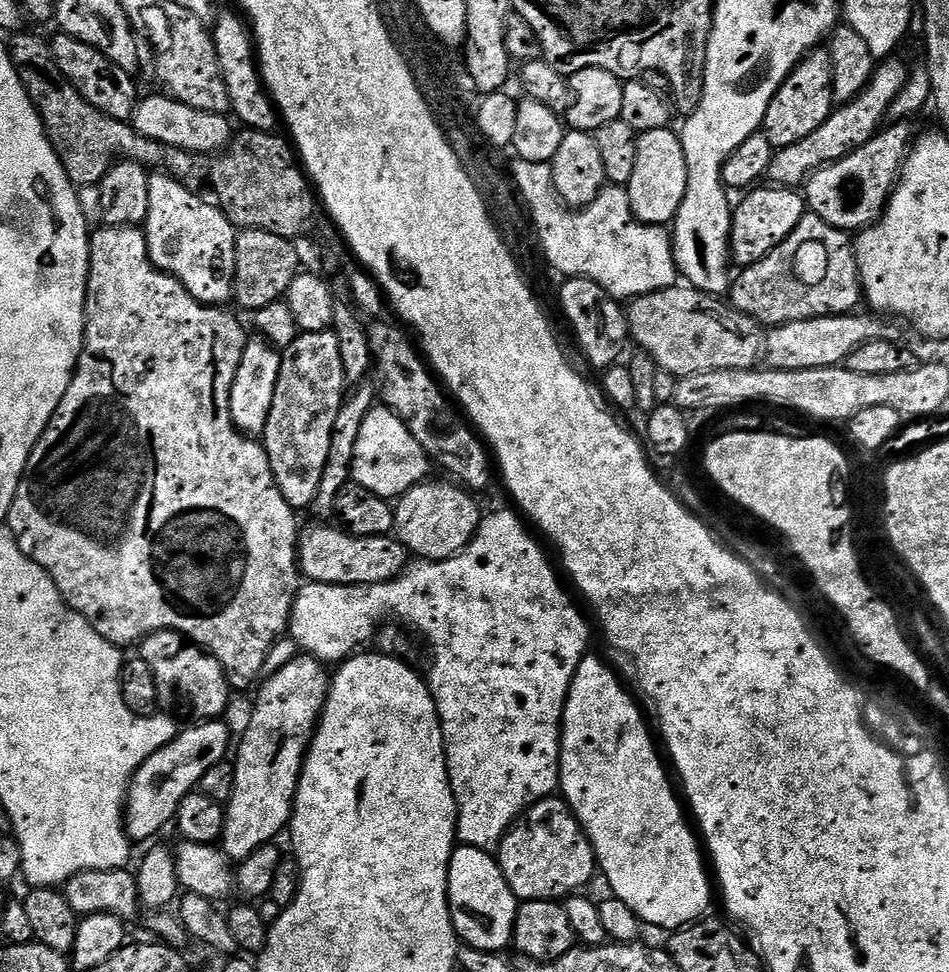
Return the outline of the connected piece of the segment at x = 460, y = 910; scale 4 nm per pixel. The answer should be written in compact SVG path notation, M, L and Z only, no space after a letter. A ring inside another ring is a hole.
M460 846L453 851L448 867L448 909L456 935L465 945L499 953L512 942L518 901L500 869L499 859L483 848Z

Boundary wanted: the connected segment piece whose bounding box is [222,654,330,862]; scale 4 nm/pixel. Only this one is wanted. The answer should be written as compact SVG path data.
M297 654L290 663L282 666L282 670L271 673L259 685L260 693L256 696L256 705L252 708L252 717L248 720L248 725L244 728L244 737L240 740L240 749L236 752L234 763L236 765L236 773L234 774L234 794L228 799L226 811L224 813L224 834L222 837L222 851L229 861L239 862L244 860L250 854L254 854L254 850L258 850L263 844L271 844L277 838L276 835L280 831L289 827L292 818L292 804L296 801L296 787L300 781L300 772L304 768L304 758L308 755L308 747L312 745L312 736L316 732L316 726L320 722L320 714L324 710L324 704L328 700L328 685L330 683L330 672L327 672L325 661L316 659L315 656L307 654Z

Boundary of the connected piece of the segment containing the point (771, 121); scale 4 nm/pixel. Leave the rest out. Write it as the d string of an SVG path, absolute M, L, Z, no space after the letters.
M817 50L801 60L800 65L782 82L778 94L770 102L764 115L762 131L774 150L794 146L802 138L810 138L834 110L832 99L832 57L827 51Z

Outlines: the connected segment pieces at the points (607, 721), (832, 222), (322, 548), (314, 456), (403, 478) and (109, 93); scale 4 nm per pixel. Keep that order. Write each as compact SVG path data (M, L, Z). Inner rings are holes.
M585 655L584 661L578 666L568 691L568 700L564 704L559 791L572 807L578 823L584 827L596 852L599 871L612 887L611 895L626 902L626 906L630 906L630 910L634 910L634 914L638 914L645 925L679 930L699 921L696 919L703 914L708 904L710 872L697 833L692 833L684 821L685 809L682 804L680 809L672 793L672 784L664 773L664 764L652 745L652 736L635 702L628 697L619 678L598 657L592 655Z
M889 123L870 142L866 142L846 158L827 164L825 168L812 173L802 188L802 195L811 215L822 218L822 222L849 234L859 233L876 223L888 204L900 168L904 165L904 158L913 143L914 131L912 132L910 124Z
M316 522L313 528L308 528L299 533L298 536L298 563L300 570L305 581L313 584L381 584L382 582L390 582L394 578L398 578L404 572L404 569L408 567L410 563L410 553L408 549L403 548L400 545L399 540L396 539L395 535L389 534L387 536L352 536L349 532L344 531L339 526L333 526L333 528L327 528L327 523Z
M331 330L301 331L296 340L283 349L280 357L274 406L270 406L270 418L266 418L262 437L274 482L294 509L311 509L322 482L322 470L326 470L326 457L330 455L334 418L338 418L338 410L345 399L346 385L338 338Z
M373 406L366 414L366 418L362 422L362 430L358 434L358 446L354 450L354 462L350 473L351 479L379 496L399 498L405 496L415 484L422 484L429 479L428 468L430 469L428 455L422 450L422 446L414 436L408 432L408 427L388 408Z
M56 34L56 37L51 37L50 47L58 70L62 70L62 74L70 82L70 86L74 86L74 90L78 90L78 94L82 94L82 98L86 98L86 102L90 102L90 106L94 106L102 114L115 120L131 121L138 103L136 84L132 81L133 73L127 72L122 66L118 66L110 58L106 58L106 54L102 54L102 50L98 50L78 38Z

